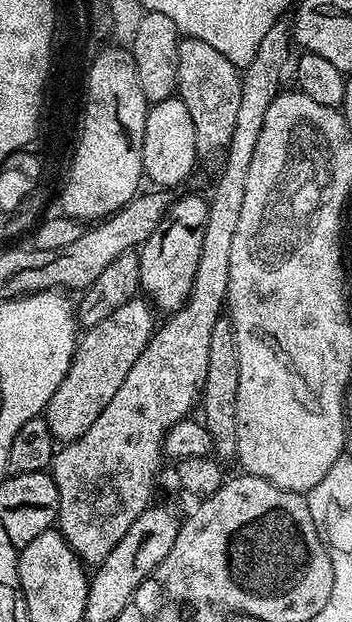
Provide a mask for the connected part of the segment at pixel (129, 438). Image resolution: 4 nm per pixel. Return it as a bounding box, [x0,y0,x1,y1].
[52,21,292,565]

